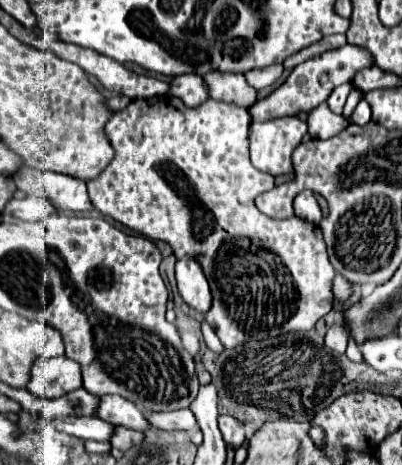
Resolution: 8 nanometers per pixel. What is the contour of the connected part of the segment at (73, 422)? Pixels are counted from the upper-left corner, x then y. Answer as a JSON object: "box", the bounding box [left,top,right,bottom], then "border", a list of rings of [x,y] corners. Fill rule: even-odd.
{"box":[52,417,114,441],"border":[[[64,417],[60,421],[52,421],[58,431],[74,435],[78,439],[94,439],[94,441],[108,441],[114,425],[98,419],[98,417]]]}

